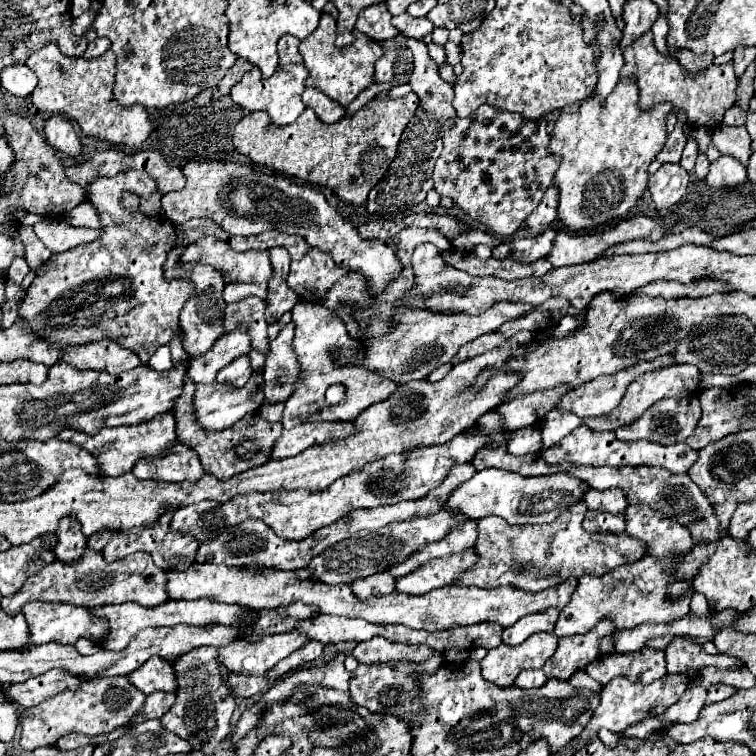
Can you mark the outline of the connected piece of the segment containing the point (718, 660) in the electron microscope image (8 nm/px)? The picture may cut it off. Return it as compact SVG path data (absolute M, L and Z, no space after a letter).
M675 637L671 645L665 649L667 655L667 671L669 673L687 673L699 671L701 667L715 665L715 667L741 667L737 657L729 655L709 655L703 647L687 637Z

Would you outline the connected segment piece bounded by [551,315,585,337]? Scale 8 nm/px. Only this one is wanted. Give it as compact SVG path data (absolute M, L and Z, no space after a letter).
M563 317L561 321L559 321L559 325L551 331L553 333L553 337L565 337L565 335L569 335L569 333L573 333L575 329L579 329L579 327L583 327L583 323L585 321L579 321L579 319L573 319L573 317Z

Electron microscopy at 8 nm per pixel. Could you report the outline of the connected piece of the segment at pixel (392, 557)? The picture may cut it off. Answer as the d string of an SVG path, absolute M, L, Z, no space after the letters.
M441 509L431 517L413 517L409 521L385 525L383 529L377 529L371 533L355 533L355 537L347 537L331 545L331 549L325 549L321 555L313 557L313 561L307 565L307 569L311 569L311 581L323 581L329 585L351 583L357 577L369 577L373 573L389 571L393 565L403 563L421 545L443 539L449 533L449 529L465 521L467 519L461 513L449 513Z

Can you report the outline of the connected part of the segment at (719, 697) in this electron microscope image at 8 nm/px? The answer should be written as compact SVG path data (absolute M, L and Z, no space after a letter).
M711 685L709 689L707 689L707 699L705 699L705 705L713 705L713 703L719 703L719 701L723 701L723 699L727 699L727 697L731 697L733 693L735 693L737 689L735 687L731 687L731 685Z

